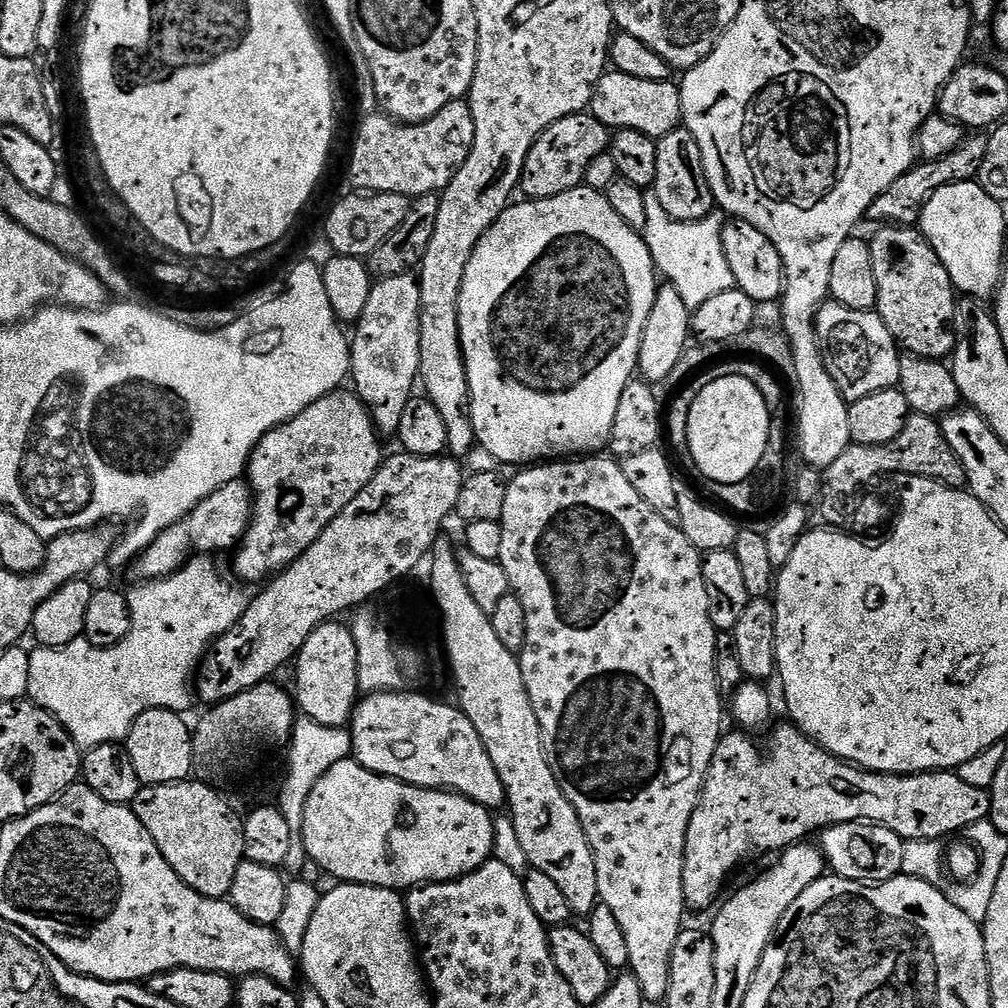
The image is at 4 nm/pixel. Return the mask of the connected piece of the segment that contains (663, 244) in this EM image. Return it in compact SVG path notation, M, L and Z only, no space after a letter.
M645 191L646 198L646 230L643 238L650 250L650 258L654 262L657 273L667 283L682 294L682 302L690 310L702 306L702 302L714 298L714 294L722 294L736 287L734 274L730 274L730 265L726 263L726 253L722 250L722 230L726 223L723 211L714 210L706 218L694 222L682 222L670 218L666 210L662 210L662 202L658 202L655 191Z

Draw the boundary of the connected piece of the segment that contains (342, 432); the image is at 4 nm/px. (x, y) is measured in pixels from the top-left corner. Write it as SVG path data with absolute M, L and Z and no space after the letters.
M337 390L318 398L318 402L306 406L302 414L270 430L252 452L246 469L246 483L252 490L252 520L234 552L237 581L249 580L259 585L283 573L297 558L306 554L310 546L314 546L318 534L322 534L325 526L342 514L346 505L358 498L366 482L370 482L380 468L382 440L368 407L356 397L355 391L344 391Z

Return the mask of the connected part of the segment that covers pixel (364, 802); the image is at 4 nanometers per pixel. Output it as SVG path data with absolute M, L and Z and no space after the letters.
M349 758L330 770L310 790L299 832L309 861L345 884L411 890L425 884L445 884L481 868L493 855L494 816L478 802L456 792L439 792L379 776Z

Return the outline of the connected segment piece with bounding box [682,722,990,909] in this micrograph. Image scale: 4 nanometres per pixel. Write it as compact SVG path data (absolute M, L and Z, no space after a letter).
M783 722L772 732L772 752L763 752L754 741L751 740L749 733L744 730L735 730L729 734L721 735L720 744L714 750L714 758L708 767L708 776L704 780L704 789L700 791L700 801L690 818L690 826L686 830L686 846L684 847L684 869L682 870L682 886L684 887L684 902L689 909L708 908L712 903L717 903L716 895L724 888L724 883L728 880L728 875L747 858L751 852L768 852L773 854L781 850L792 847L793 844L803 841L811 832L819 833L825 828L833 828L835 824L855 824L857 822L871 822L883 824L893 836L900 837L901 840L939 840L943 841L944 836L952 836L955 832L963 833L974 822L982 822L988 819L990 810L990 798L987 788L978 786L966 786L962 778L956 776L952 770L937 770L935 772L914 772L911 774L897 774L895 772L868 772L857 764L849 764L846 760L839 760L832 752L827 752L821 744L816 744L801 732L795 724Z

